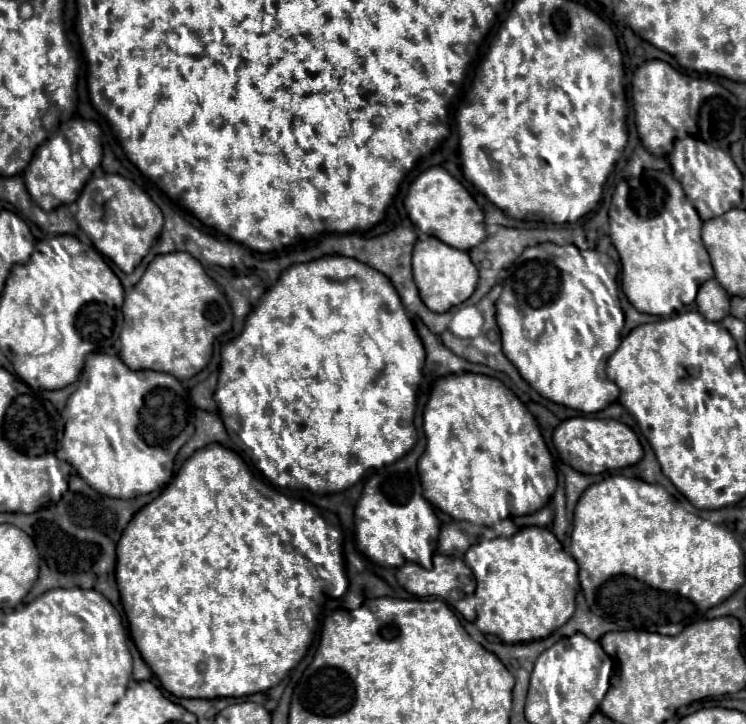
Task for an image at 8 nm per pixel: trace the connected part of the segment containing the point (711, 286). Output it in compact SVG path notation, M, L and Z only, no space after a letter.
M712 278L700 286L698 296L696 296L696 306L698 306L698 312L704 314L708 320L720 322L730 312L730 296Z

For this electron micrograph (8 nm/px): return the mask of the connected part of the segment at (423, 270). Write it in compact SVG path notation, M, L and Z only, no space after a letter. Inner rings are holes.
M422 236L416 242L412 252L412 270L420 298L432 312L448 312L450 308L460 306L472 296L478 284L478 268L472 264L468 252L444 246L444 242L432 236Z

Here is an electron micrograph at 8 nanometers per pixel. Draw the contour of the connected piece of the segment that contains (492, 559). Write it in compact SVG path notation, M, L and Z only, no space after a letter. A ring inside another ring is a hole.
M528 526L520 528L510 538L494 538L474 544L466 552L464 562L472 568L477 580L476 628L484 634L494 634L508 644L540 640L566 624L566 620L574 614L574 598L578 592L578 566L576 560L562 550L562 544L548 528Z

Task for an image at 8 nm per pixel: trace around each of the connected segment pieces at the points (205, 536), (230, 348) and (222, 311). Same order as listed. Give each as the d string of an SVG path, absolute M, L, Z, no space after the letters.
M214 442L196 450L182 464L182 468L178 470L170 484L162 489L160 496L152 500L150 504L146 504L130 520L116 548L116 554L118 554L116 584L120 590L124 614L128 618L129 634L138 652L142 654L144 662L158 676L162 688L178 698L242 698L242 696L266 692L268 688L276 686L306 656L314 640L318 615L321 614L325 605L324 602L317 601L324 601L321 599L322 596L340 598L349 587L341 552L343 551L343 534L337 528L339 526L338 517L334 513L324 512L312 504L304 504L302 500L285 496L272 484L264 480L262 482L256 480L250 468L246 466L246 462L236 452L224 448L222 444Z
M324 256L320 260L312 260L306 264L294 264L286 268L278 282L260 298L258 308L254 308L248 318L246 326L240 336L226 342L222 346L222 362L220 362L220 378L218 388L214 392L214 400L218 404L220 416L226 424L226 430L230 438L250 456L254 466L278 488L308 488L314 494L330 494L340 492L356 484L366 470L370 468L382 468L386 464L396 462L402 458L416 442L416 428L414 428L414 410L416 410L416 390L422 378L422 366L424 366L424 346L406 316L406 310L400 302L400 296L396 294L396 288L384 274L370 268L368 264L362 264L354 258L344 256Z
M188 252L156 256L126 296L122 312L122 362L130 370L160 370L180 380L196 376L210 362L214 340L228 332L234 320L222 290Z

